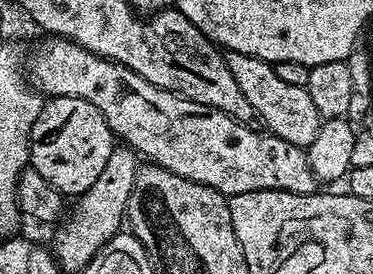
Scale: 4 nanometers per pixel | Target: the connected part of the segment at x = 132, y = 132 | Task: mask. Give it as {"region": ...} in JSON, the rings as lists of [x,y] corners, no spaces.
{"region":[[[45,37],[34,49],[33,56],[30,59],[28,56],[27,78],[29,85],[41,92],[42,96],[79,97],[95,105],[95,109],[103,113],[114,136],[122,144],[132,147],[138,156],[171,173],[179,173],[179,177],[187,181],[207,185],[220,195],[230,197],[250,193],[251,190],[285,190],[287,193],[311,194],[318,190],[319,180],[314,177],[309,156],[302,148],[291,145],[264,129],[256,131],[255,128],[248,127],[248,122],[238,121],[219,109],[204,107],[195,101],[187,101],[187,97],[176,95],[167,89],[159,89],[143,81],[139,73],[114,63],[112,59],[99,57],[70,39]]]}

